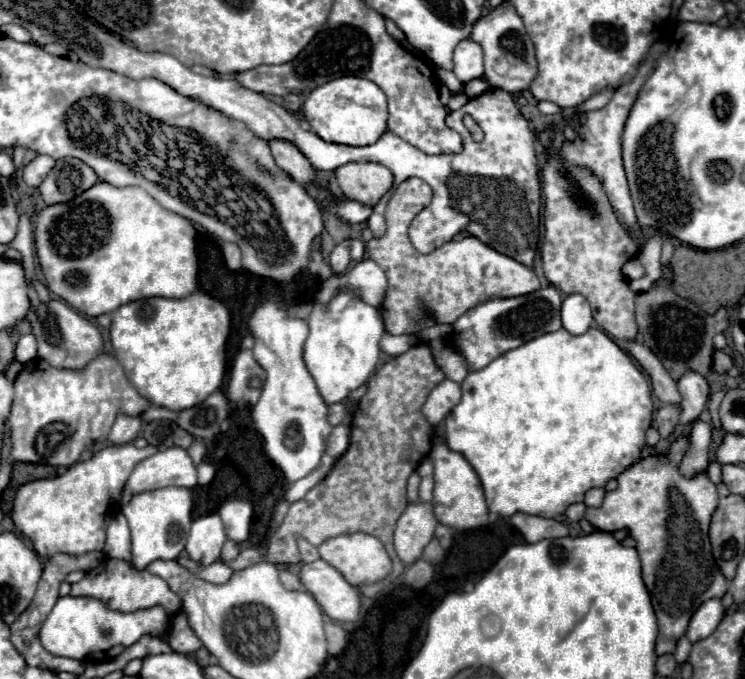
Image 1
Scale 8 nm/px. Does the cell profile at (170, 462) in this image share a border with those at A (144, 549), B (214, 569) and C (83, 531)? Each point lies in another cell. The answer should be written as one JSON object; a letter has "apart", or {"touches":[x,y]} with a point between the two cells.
{"A":{"touches":[155,488]},"B":"apart","C":{"touches":[129,476]}}

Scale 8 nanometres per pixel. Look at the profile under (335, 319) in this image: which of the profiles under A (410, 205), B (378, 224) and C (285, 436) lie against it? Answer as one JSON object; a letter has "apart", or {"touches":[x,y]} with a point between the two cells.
{"A":{"touches":[382,320]},"B":"apart","C":{"touches":[310,373]}}

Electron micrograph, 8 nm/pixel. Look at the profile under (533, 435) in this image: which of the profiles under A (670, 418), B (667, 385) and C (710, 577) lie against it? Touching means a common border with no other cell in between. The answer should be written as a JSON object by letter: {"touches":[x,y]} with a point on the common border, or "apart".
{"A":{"touches":[653,415]},"B":{"touches":[642,372]},"C":{"touches":[628,467]}}

